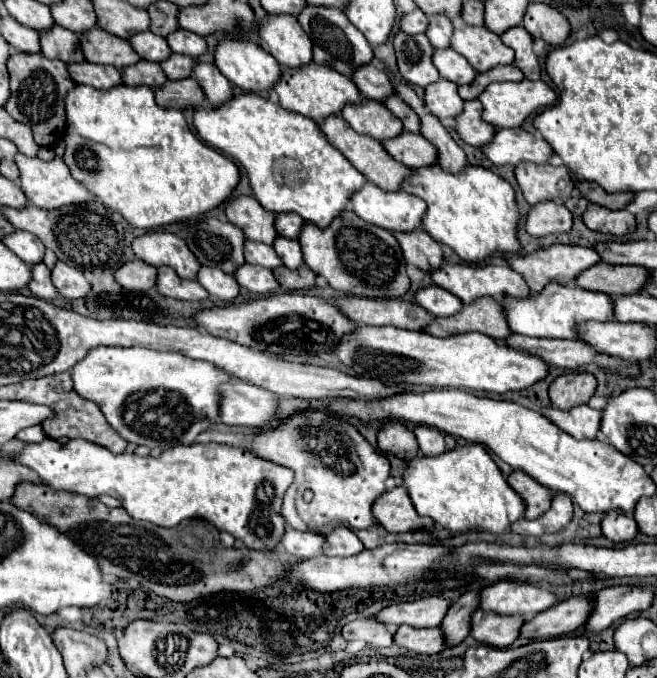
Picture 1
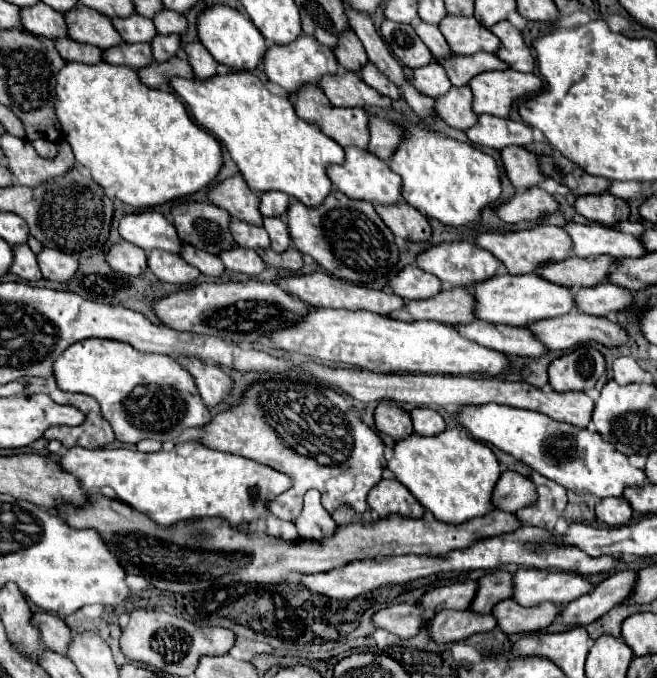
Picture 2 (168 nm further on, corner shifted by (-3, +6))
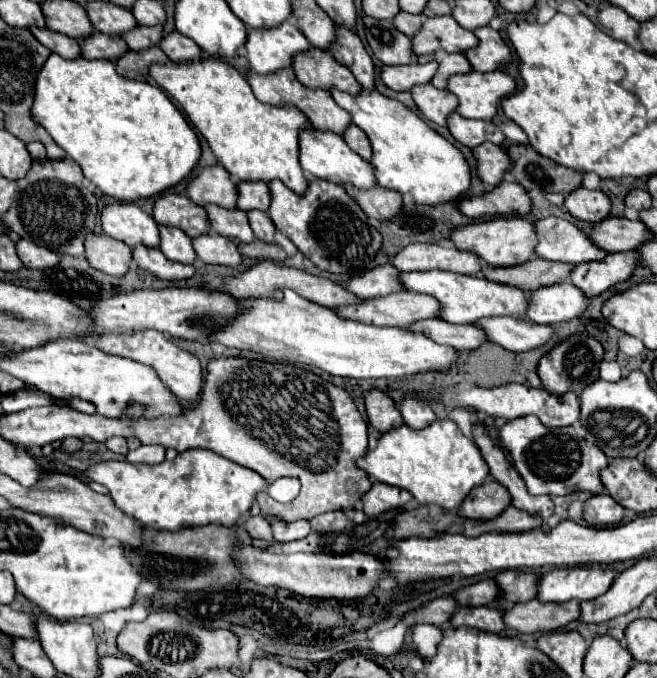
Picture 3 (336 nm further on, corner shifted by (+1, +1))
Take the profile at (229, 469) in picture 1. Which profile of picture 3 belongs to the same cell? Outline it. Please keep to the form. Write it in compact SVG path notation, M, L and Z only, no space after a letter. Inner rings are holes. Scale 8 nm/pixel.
M189 449L179 453L173 461L163 461L159 465L129 463L129 461L99 461L93 463L85 477L89 481L101 483L109 489L115 505L131 515L137 523L149 529L181 531L197 525L225 525L233 527L237 521L249 513L257 493L267 491L275 501L289 503L297 497L301 483L293 477L281 477L275 483L267 483L259 473L241 467L209 449Z

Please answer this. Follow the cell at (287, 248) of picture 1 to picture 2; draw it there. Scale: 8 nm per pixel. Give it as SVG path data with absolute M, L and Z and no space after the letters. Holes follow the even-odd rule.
M263 218L263 228L267 230L275 252L285 252L291 246L291 236L283 218Z

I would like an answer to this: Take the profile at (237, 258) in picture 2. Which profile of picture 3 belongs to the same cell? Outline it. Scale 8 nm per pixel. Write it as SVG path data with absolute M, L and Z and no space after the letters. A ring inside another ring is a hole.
M209 233L193 239L193 247L197 251L197 257L209 265L239 267L243 261L237 245L217 233Z

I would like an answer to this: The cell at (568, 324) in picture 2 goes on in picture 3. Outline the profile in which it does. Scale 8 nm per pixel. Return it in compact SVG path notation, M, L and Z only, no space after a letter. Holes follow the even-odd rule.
M501 317L501 319L487 319L485 323L477 323L477 327L481 327L487 333L487 339L505 347L507 351L533 351L543 347L545 343L549 343L555 335L555 329L549 325L539 325L533 323L529 319L509 319L509 317Z

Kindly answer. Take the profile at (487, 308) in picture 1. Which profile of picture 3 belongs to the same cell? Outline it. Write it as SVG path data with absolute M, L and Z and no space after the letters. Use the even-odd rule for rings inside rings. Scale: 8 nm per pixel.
M399 291L381 299L365 299L361 305L335 309L341 317L377 327L409 327L421 319L439 317L441 303L433 295Z

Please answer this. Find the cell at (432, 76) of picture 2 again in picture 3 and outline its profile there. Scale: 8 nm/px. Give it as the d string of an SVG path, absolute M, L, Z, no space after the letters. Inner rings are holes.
M411 63L411 65L401 65L401 67L385 65L381 79L393 91L411 91L417 85L431 83L435 73L437 73L437 63L427 63L427 65Z

